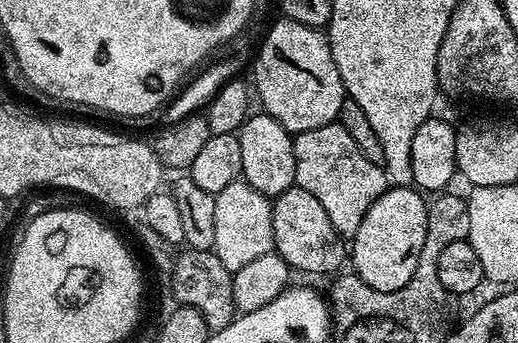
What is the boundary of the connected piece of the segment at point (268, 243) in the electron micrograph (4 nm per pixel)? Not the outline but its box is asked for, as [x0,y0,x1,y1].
[213,178,275,274]

